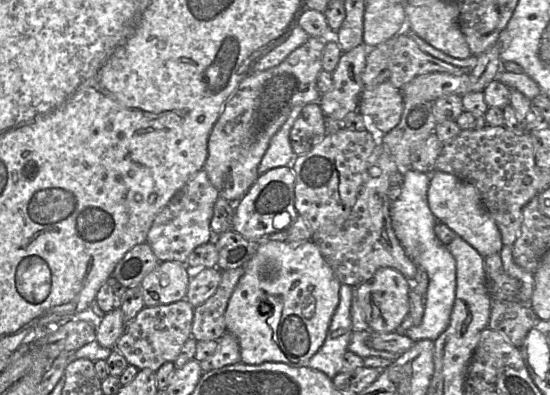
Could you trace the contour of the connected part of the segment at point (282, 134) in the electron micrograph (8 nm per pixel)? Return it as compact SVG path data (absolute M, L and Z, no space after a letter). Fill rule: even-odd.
M295 106L287 120L271 138L269 146L258 166L259 175L270 169L282 166L290 166L296 155L290 144L290 131L300 115L304 106Z

